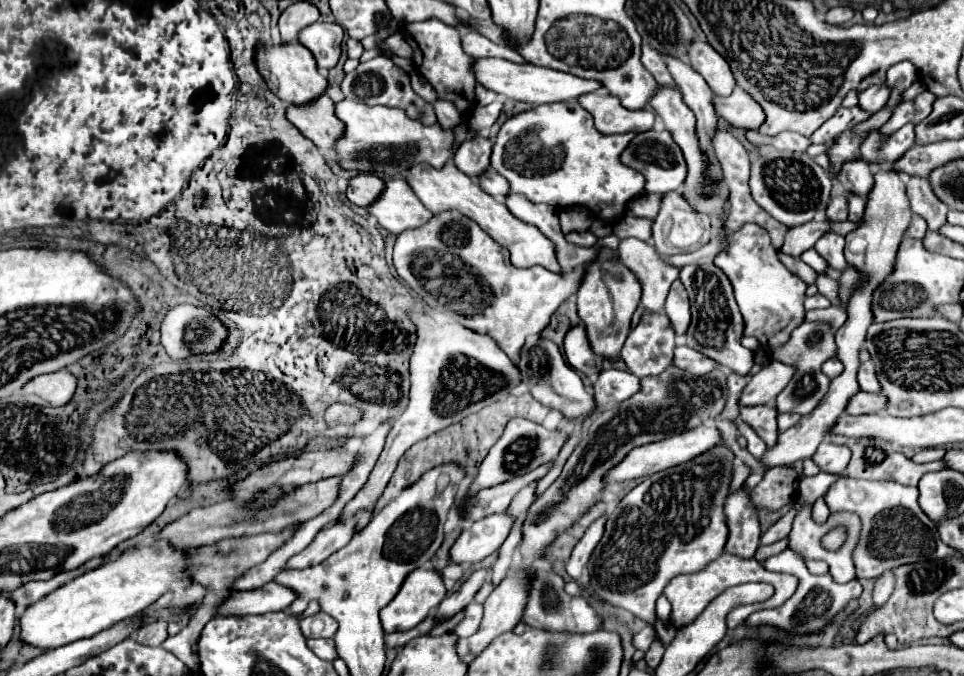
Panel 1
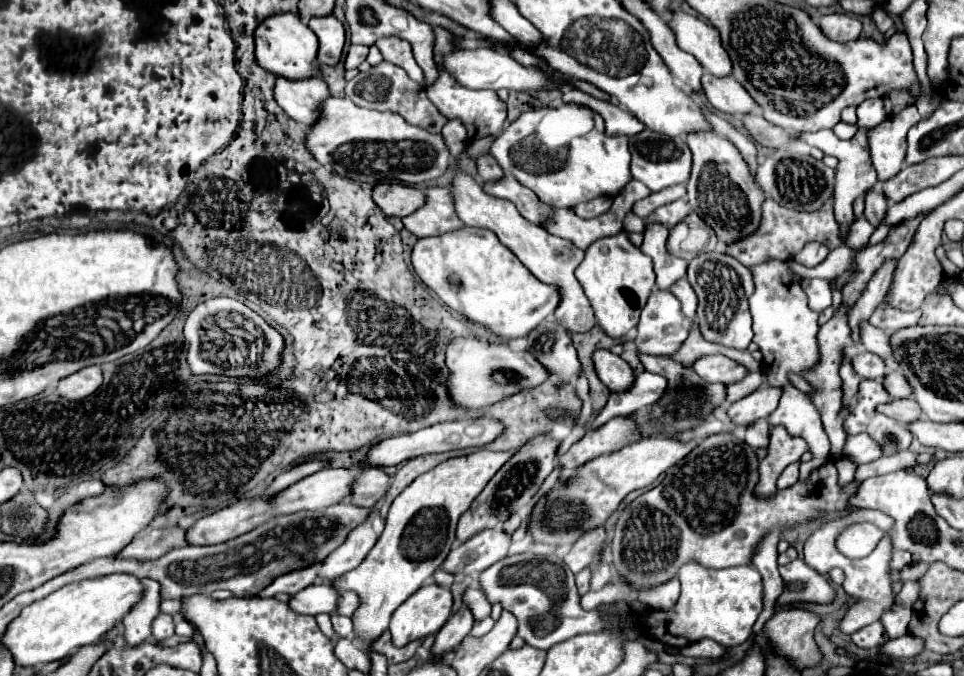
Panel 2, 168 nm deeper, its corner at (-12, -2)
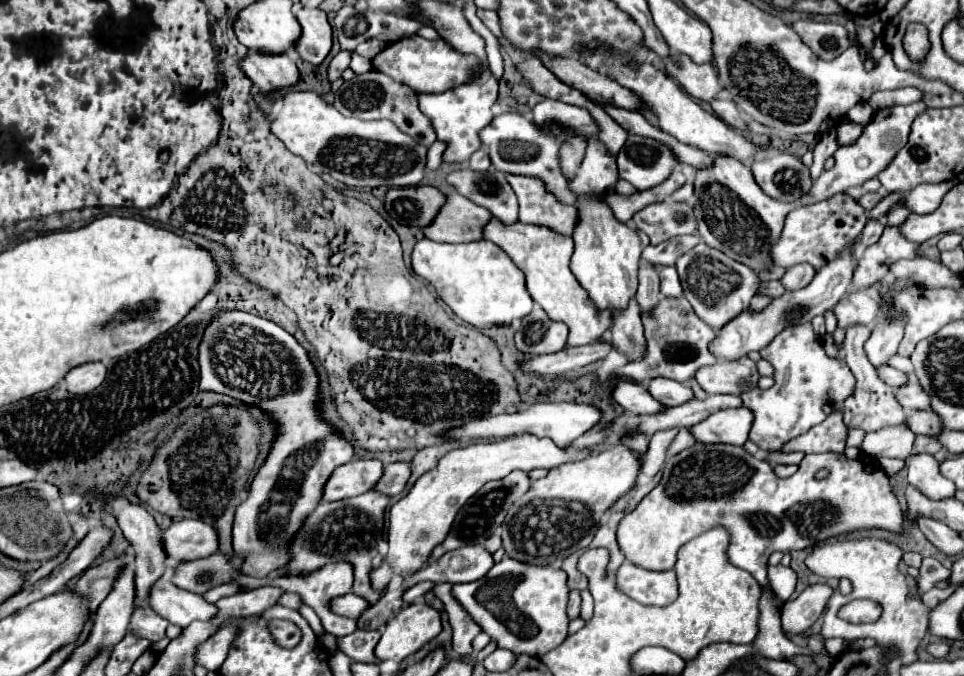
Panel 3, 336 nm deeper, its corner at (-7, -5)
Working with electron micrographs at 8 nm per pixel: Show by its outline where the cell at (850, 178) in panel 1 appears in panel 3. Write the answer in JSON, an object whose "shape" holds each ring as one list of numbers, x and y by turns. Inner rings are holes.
{"shape":[[869,220,867,226,865,226,863,232,861,232,861,248,867,248,867,246,875,244,875,242,881,238,883,228,885,228,883,222,879,222,879,220]]}

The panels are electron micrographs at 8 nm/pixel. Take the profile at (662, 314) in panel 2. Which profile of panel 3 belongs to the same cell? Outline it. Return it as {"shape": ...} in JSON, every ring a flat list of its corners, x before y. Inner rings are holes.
{"shape":[[641,260,639,264,639,290,637,290,637,302,643,310,651,310,653,304,659,302,659,274,655,266,647,260]]}

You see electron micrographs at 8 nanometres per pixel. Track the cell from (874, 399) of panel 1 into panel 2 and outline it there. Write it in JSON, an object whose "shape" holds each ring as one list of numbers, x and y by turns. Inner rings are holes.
{"shape":[[906,397,906,399,894,399,894,401,890,401,890,403,878,405,876,409,878,409,878,413,884,413,884,415,896,419,896,421,902,423,902,425,912,423,916,417,920,417,918,403,914,403,912,397]]}

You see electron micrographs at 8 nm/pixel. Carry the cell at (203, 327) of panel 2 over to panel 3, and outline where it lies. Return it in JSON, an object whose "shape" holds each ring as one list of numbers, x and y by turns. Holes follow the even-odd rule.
{"shape":[[225,312,221,314,221,318,213,320,213,326,205,330,205,338,201,342,199,388,231,396,247,406,255,406,275,422,275,440,271,442,263,466,257,470,253,482,249,484,247,500,237,506,233,520,233,550,235,558,241,560,239,572,263,578,291,560,289,542,293,542,305,518,321,502,325,482,329,480,333,470,353,460,353,442,347,440,333,424,321,418,319,374,307,350,295,340,295,336,291,336,271,320,247,312]]}

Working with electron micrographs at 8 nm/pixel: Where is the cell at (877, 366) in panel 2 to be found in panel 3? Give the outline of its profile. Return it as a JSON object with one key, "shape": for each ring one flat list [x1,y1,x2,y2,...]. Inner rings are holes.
{"shape":[[881,366,881,370,877,370,877,372,879,372,879,378,885,384,889,384,891,388,901,388,907,382,907,374,899,372,899,370,891,368,891,366]]}

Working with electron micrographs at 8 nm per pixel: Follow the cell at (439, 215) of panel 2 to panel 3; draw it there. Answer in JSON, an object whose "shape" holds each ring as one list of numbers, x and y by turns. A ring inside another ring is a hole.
{"shape":[[461,194,447,196,447,204,441,208,441,214,433,220,433,226,427,226,423,234,437,242,473,242,483,240,483,228,493,218,493,214,469,202]]}

